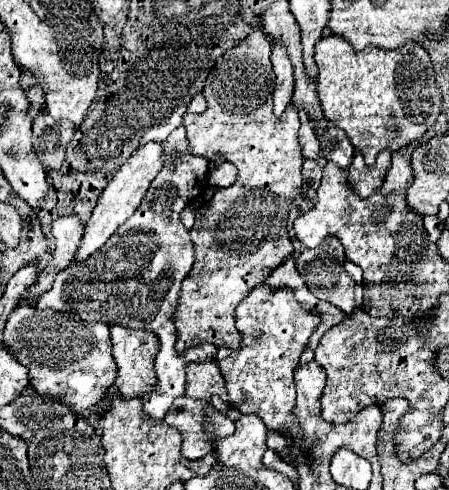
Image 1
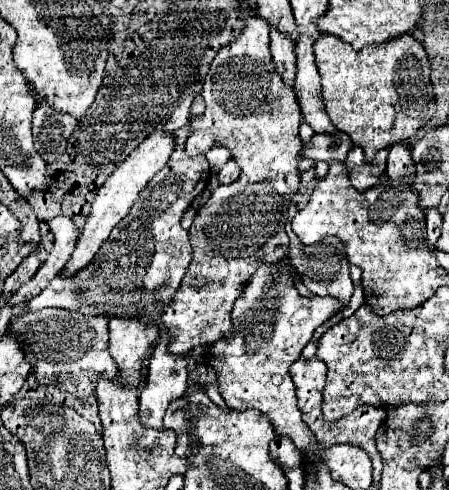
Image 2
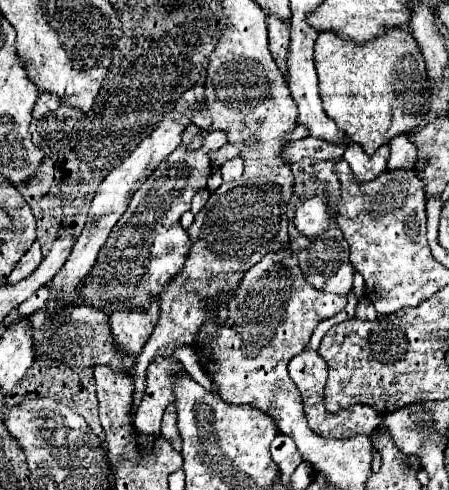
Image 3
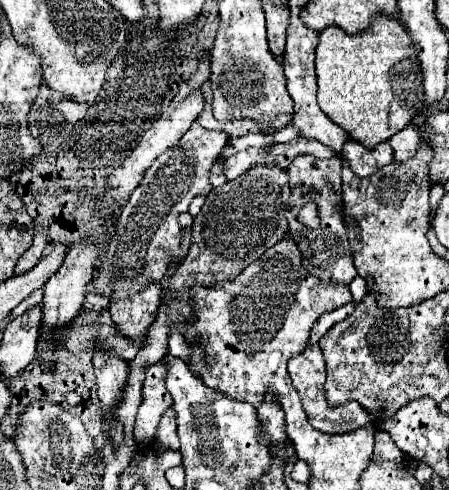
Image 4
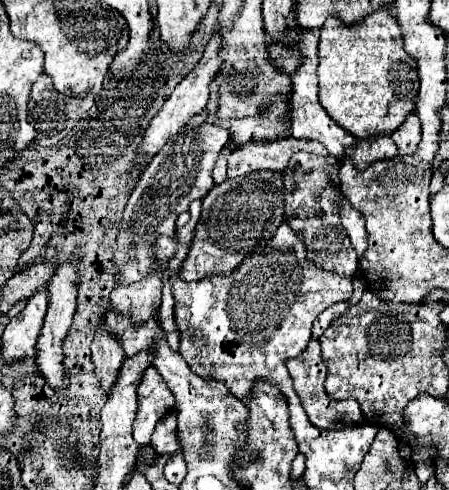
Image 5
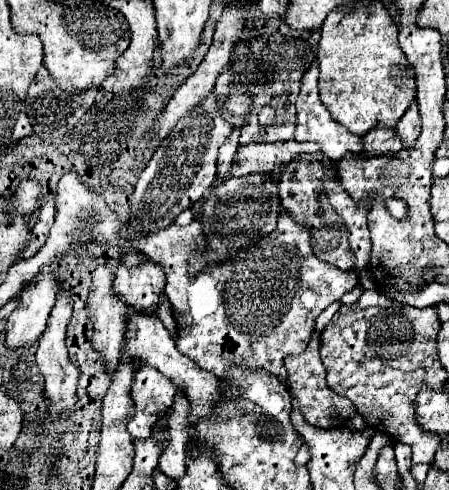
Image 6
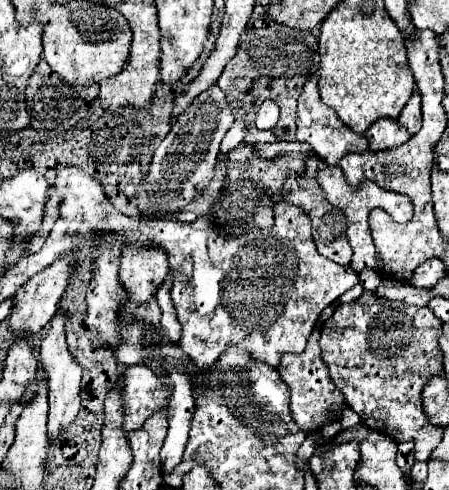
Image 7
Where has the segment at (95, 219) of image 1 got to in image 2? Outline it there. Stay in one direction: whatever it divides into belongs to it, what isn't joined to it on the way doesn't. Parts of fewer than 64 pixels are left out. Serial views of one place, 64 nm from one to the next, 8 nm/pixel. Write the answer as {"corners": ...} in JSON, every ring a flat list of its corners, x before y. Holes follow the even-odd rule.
{"corners":[[161,128,156,129,136,150,130,152,130,156,118,164,114,168,114,172,108,176,108,180,102,184,102,188,96,192,96,198,92,202,92,210,90,216,86,220,84,230,80,232,80,238,76,242,76,248,68,260,68,264,64,266,64,270,60,272,62,278,66,276,76,276,82,268,86,268,92,258,96,256,96,252,100,250,102,242,108,240,110,230,130,212,136,196,140,194,140,188,144,188,144,184,148,184,148,180,160,170,164,168,164,164,168,162,170,154,174,152,174,134,172,132,164,132]]}

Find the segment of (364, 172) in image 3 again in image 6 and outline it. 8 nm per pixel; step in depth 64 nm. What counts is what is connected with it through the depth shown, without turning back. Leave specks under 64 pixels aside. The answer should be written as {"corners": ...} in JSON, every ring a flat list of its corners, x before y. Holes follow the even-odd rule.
{"corners":[[378,126,374,130,370,130,364,138,364,154,366,156,378,156,378,154,390,154,390,152,398,152,402,148,402,138,386,126]]}

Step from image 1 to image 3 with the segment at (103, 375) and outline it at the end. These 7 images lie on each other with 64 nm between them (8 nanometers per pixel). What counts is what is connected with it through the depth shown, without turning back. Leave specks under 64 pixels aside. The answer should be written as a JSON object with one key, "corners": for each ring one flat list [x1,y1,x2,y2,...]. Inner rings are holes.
{"corners":[[86,304,76,306,72,312,62,314,46,314,46,312,34,312,32,314,32,326,34,326,34,354,42,360,62,360,64,364,72,366,96,366,96,364,108,364,112,368,124,368,128,370,128,364,134,362,132,356,126,356,118,350,112,330,110,330,110,318,106,312,90,308]]}

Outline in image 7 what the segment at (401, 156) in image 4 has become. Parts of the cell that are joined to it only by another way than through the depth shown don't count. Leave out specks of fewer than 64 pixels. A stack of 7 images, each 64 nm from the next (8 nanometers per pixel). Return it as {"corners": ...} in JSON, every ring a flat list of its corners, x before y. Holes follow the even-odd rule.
{"corners":[[414,90,408,104,402,108,402,112,398,116,398,122,410,134,416,134,420,130,420,124,422,124,422,96,420,96,418,90]]}

